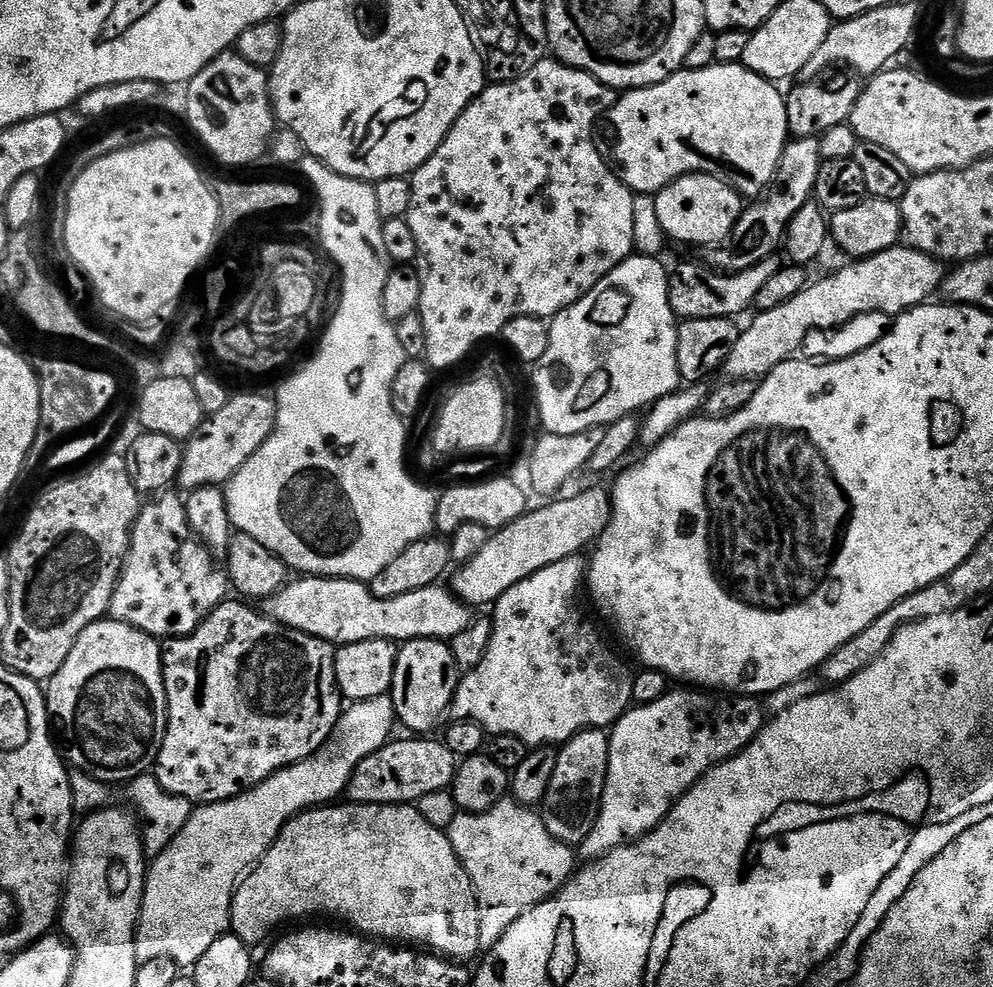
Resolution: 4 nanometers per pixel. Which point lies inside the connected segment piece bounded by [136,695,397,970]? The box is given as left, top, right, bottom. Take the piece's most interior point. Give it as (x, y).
(187, 902)

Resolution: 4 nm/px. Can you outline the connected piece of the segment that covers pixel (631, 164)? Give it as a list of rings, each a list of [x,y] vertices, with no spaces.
[[[714,63],[708,68],[690,68],[676,72],[670,78],[666,78],[660,84],[652,84],[649,88],[634,88],[623,93],[624,96],[616,105],[611,105],[607,113],[608,120],[612,123],[612,128],[616,131],[616,145],[610,152],[610,160],[614,165],[614,171],[619,176],[627,188],[631,188],[636,194],[655,194],[662,191],[667,184],[674,182],[683,176],[689,176],[695,172],[710,174],[724,180],[729,186],[735,188],[741,196],[745,198],[760,198],[765,195],[766,189],[776,177],[776,171],[780,165],[780,159],[784,153],[784,147],[788,145],[790,133],[788,131],[788,119],[786,118],[786,96],[779,92],[777,85],[771,80],[766,80],[759,76],[757,72],[752,72],[745,68],[743,63],[717,64]]]

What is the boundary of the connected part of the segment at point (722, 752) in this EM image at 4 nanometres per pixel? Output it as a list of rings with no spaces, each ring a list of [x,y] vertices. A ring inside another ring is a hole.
[[[669,690],[665,696],[658,698],[658,702],[650,702],[649,704],[641,704],[633,707],[631,710],[625,712],[611,729],[610,762],[608,763],[608,773],[606,774],[606,786],[602,790],[602,802],[600,803],[600,812],[596,815],[594,830],[590,830],[590,834],[586,834],[584,841],[578,845],[578,856],[581,861],[591,862],[598,860],[601,856],[610,854],[615,848],[623,848],[625,844],[633,840],[641,840],[643,836],[653,832],[656,827],[667,818],[668,811],[675,806],[681,796],[686,795],[714,765],[721,764],[722,761],[729,760],[730,757],[739,754],[741,750],[759,734],[761,728],[763,728],[766,723],[765,709],[757,697],[741,696],[739,694],[713,694],[708,690],[680,691],[684,692]]]

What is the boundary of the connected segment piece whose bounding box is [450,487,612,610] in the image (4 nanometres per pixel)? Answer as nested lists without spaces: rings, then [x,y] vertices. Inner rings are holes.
[[[588,488],[585,492],[580,492],[577,496],[568,496],[565,500],[560,500],[561,498],[553,499],[551,502],[545,503],[548,504],[545,508],[536,508],[533,507],[531,510],[524,513],[523,516],[520,516],[514,522],[510,522],[504,528],[497,528],[495,531],[489,535],[486,546],[482,546],[482,551],[478,554],[474,554],[474,558],[470,558],[470,562],[459,565],[451,573],[452,581],[450,581],[450,587],[452,589],[453,596],[457,596],[463,604],[471,606],[473,609],[480,610],[479,608],[483,604],[488,604],[487,606],[495,605],[498,598],[502,598],[502,594],[506,594],[506,590],[510,590],[510,586],[518,586],[518,582],[522,582],[526,578],[530,578],[530,574],[538,574],[538,570],[546,570],[546,566],[554,566],[554,562],[562,562],[562,558],[570,558],[571,556],[579,556],[583,553],[589,546],[595,545],[596,541],[599,540],[600,535],[604,533],[604,528],[608,524],[609,518],[612,517],[612,497],[610,495],[609,489],[605,488]]]

